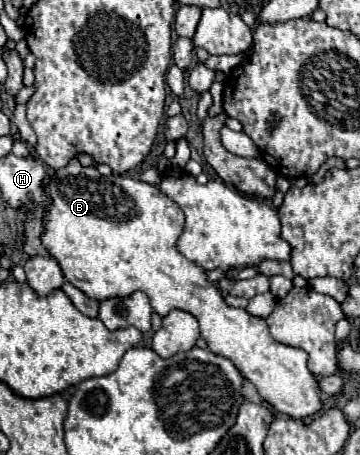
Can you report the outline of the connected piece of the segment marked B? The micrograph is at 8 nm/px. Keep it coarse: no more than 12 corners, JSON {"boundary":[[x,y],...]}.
{"boundary":[[78,161],[52,175],[42,245],[98,303],[198,319],[278,413],[320,411],[308,353],[226,305],[178,253],[156,185]]}

